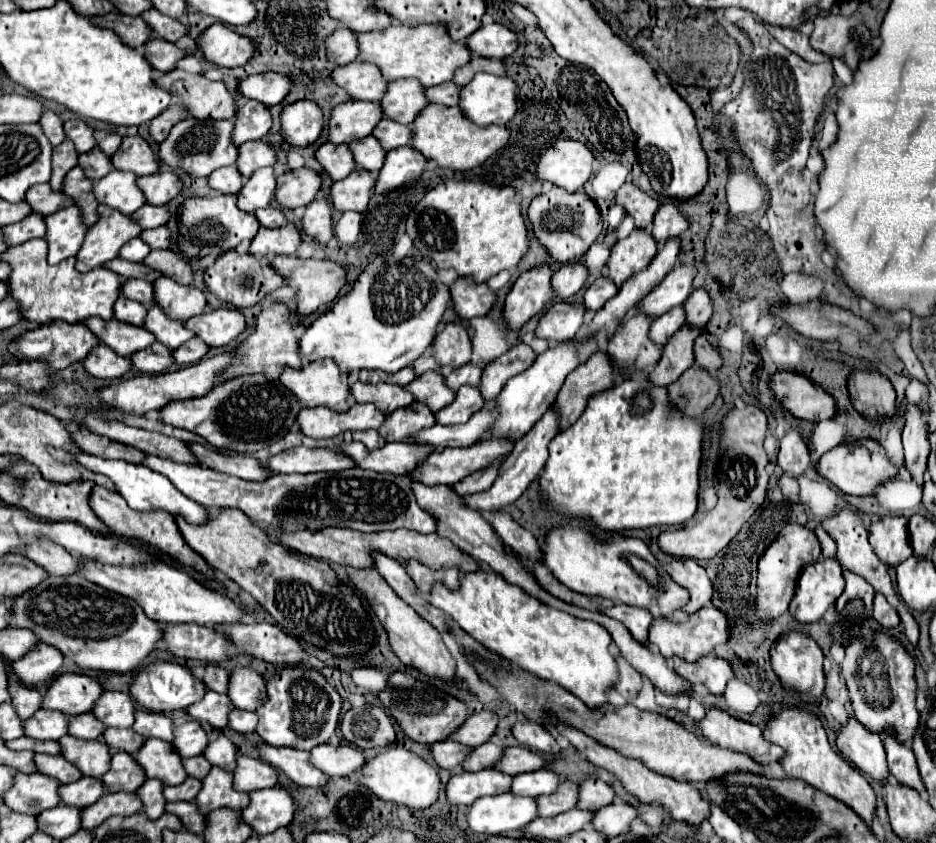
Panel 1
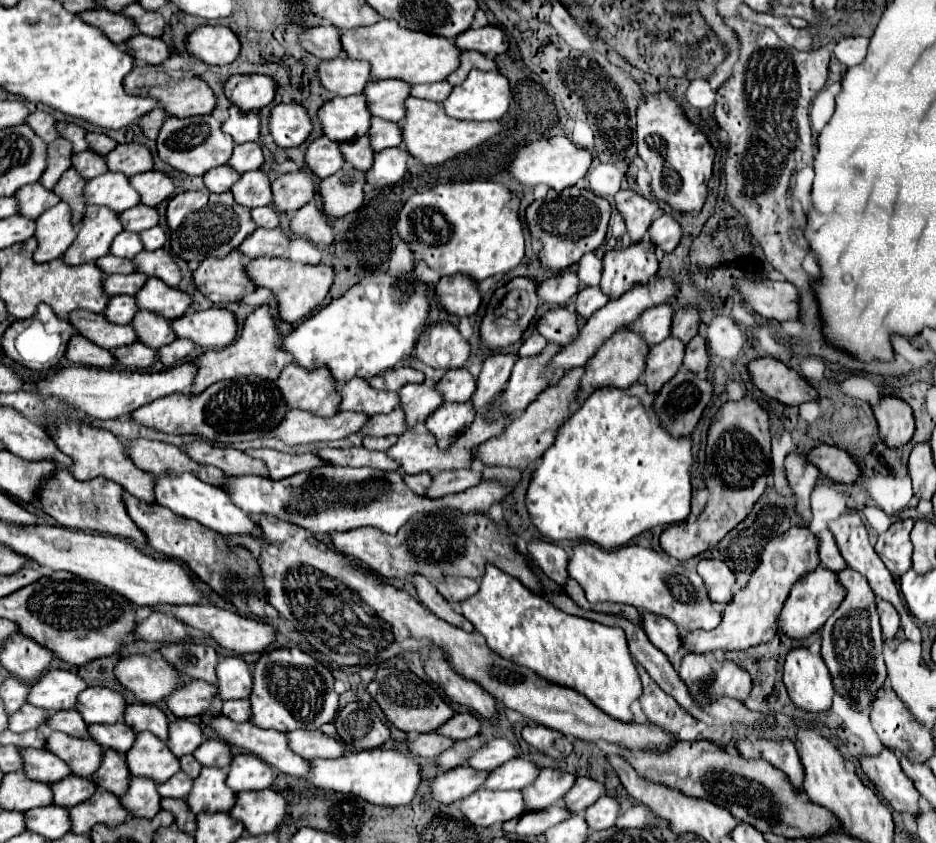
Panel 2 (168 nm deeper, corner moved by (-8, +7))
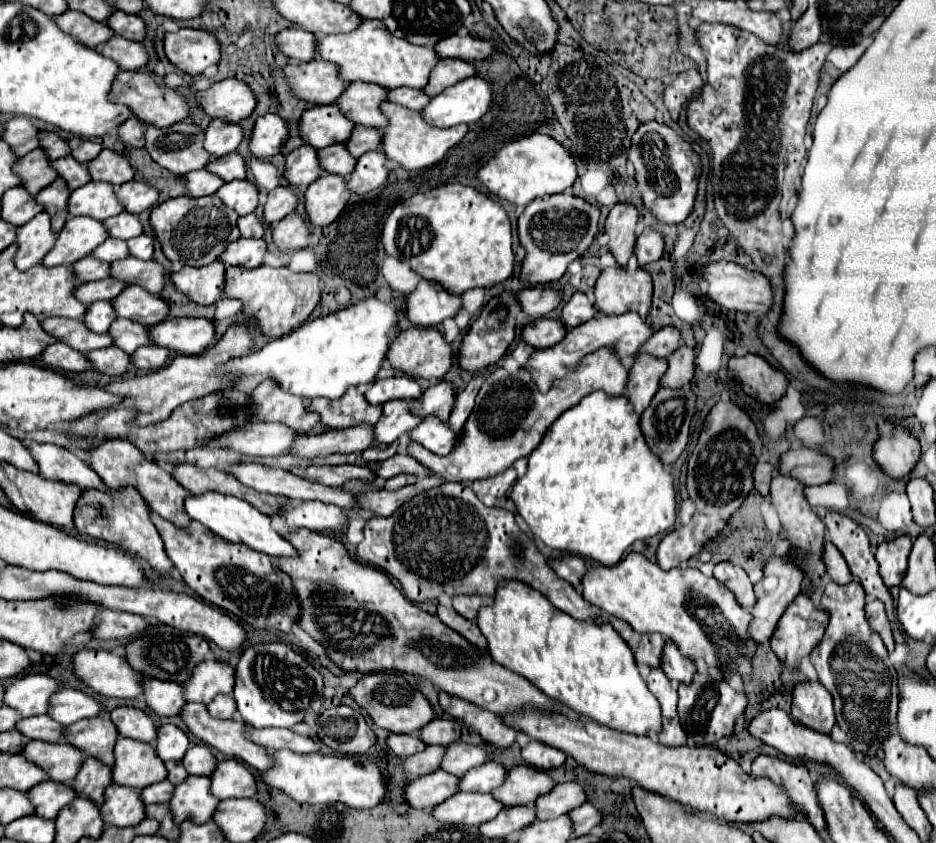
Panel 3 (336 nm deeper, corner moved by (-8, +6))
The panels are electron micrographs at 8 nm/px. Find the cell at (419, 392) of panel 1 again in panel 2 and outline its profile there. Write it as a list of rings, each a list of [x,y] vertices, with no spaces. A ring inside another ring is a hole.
[[[410,383],[400,389],[400,407],[404,409],[408,423],[418,423],[434,413],[444,403],[440,391],[430,383]]]

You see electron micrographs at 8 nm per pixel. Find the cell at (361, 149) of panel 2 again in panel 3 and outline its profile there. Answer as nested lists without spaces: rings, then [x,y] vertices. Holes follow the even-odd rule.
[[[332,144],[324,150],[318,150],[318,160],[322,170],[338,176],[348,176],[356,164],[356,158],[344,148],[344,144]]]

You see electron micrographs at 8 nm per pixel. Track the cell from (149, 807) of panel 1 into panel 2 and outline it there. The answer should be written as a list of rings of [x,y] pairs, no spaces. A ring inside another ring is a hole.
[[[132,777],[130,789],[124,797],[120,797],[120,803],[130,811],[130,815],[152,819],[162,809],[160,799],[162,797],[156,791],[156,783],[152,783],[152,779]]]

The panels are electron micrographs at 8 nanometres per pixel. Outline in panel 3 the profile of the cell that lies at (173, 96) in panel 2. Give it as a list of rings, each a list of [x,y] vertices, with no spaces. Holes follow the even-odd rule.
[[[118,72],[116,80],[112,82],[110,100],[132,108],[132,114],[144,126],[152,124],[156,128],[168,128],[188,118],[190,108],[186,100],[176,94],[176,90],[154,84],[152,90],[140,92],[136,86],[132,86],[132,78],[134,72]]]

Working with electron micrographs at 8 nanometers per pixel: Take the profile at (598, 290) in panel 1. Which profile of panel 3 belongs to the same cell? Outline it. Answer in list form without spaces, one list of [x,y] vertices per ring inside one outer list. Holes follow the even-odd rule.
[[[574,292],[574,296],[562,308],[560,322],[564,324],[564,328],[574,328],[594,316],[596,316],[596,310],[594,310],[594,302],[590,300],[590,296],[582,292]]]

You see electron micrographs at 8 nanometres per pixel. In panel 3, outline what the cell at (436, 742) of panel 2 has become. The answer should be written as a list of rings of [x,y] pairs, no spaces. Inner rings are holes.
[[[388,734],[386,744],[400,758],[412,756],[412,754],[416,754],[416,752],[426,748],[426,744],[416,734],[412,734],[412,736],[408,736],[408,734]]]

